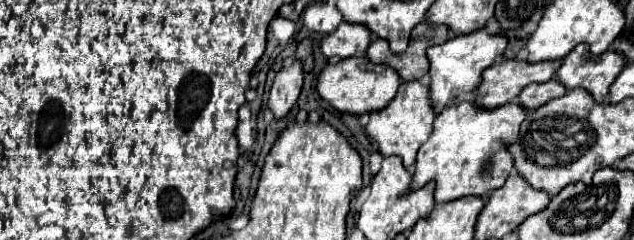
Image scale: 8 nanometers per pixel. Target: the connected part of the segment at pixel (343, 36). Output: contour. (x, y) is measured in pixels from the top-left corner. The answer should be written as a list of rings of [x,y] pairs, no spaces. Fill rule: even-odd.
[[[342,21],[332,35],[324,37],[322,53],[328,59],[356,57],[366,55],[368,45],[370,45],[370,29],[366,29],[366,25],[350,25],[348,21]]]

